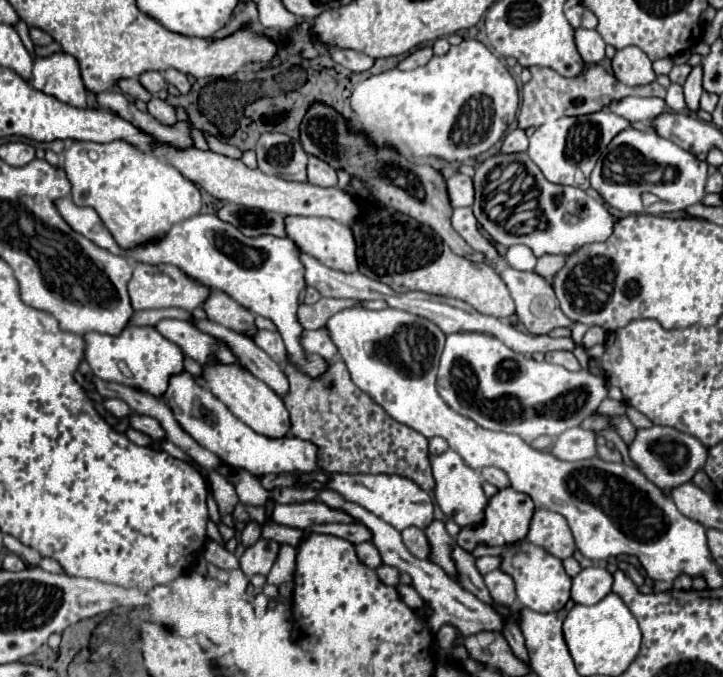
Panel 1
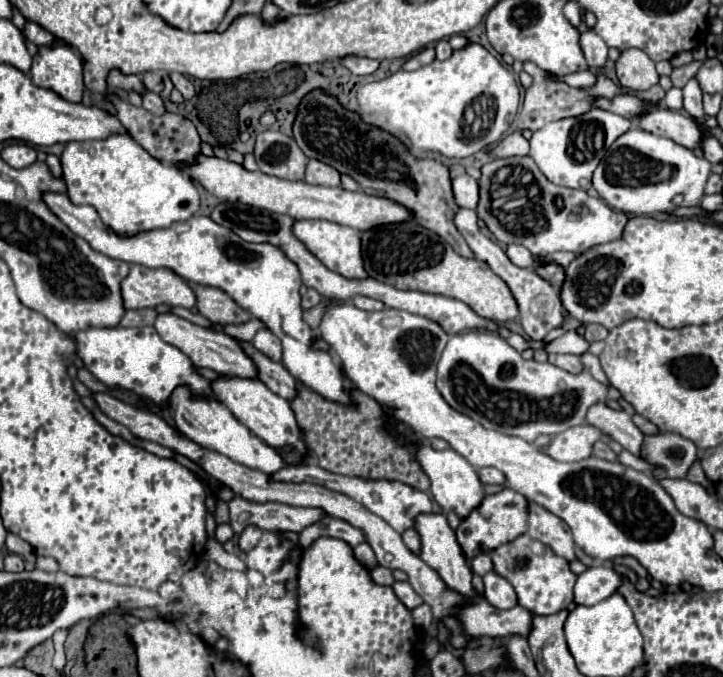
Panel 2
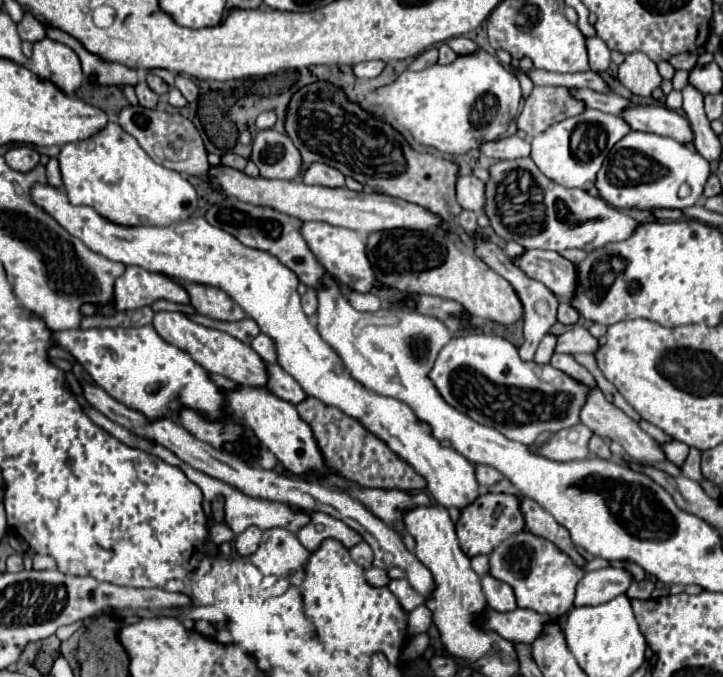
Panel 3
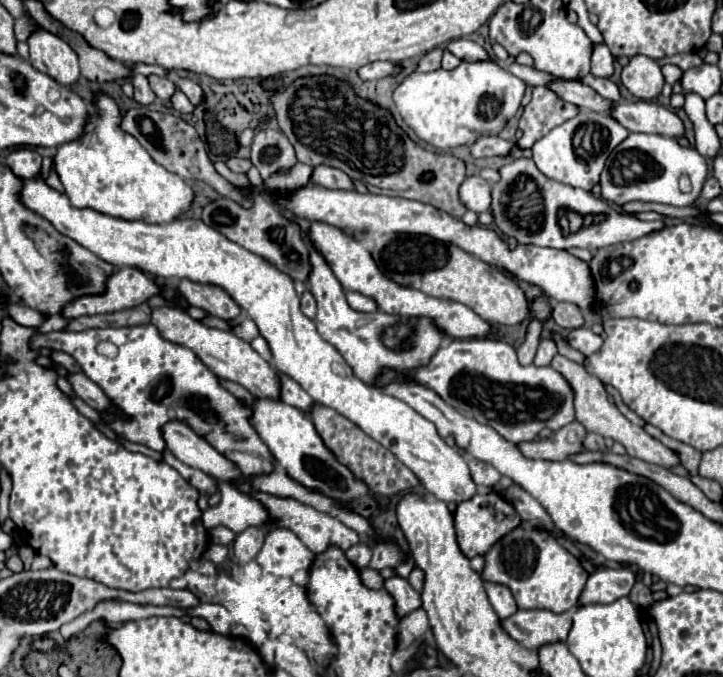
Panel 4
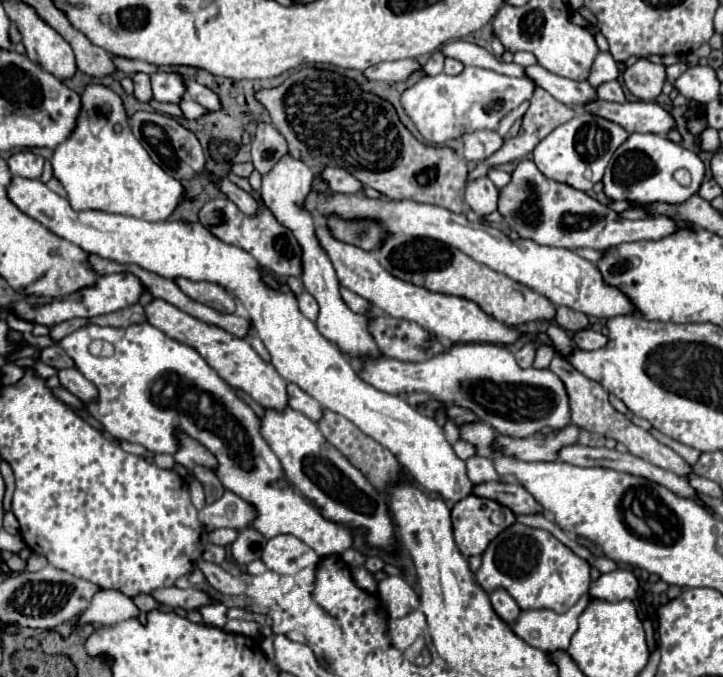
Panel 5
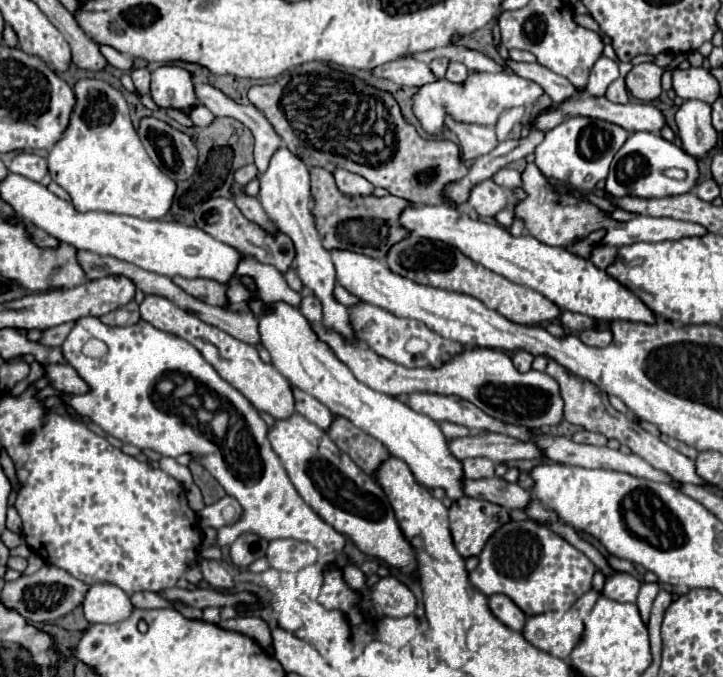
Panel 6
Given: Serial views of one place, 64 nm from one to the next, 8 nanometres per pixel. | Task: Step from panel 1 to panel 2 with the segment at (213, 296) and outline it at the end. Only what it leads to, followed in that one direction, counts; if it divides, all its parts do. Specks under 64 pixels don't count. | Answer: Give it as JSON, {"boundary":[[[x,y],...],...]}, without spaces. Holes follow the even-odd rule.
{"boundary":[[[196,286],[196,308],[202,316],[212,320],[214,324],[242,324],[250,320],[250,314],[244,312],[226,292],[208,286]]]}

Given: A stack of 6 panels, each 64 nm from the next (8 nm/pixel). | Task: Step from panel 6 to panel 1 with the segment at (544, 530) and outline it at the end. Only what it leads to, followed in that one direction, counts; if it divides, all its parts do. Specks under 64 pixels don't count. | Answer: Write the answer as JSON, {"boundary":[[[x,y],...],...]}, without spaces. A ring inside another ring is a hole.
{"boundary":[[[520,540],[520,542],[512,544],[500,556],[502,556],[502,566],[500,568],[514,578],[516,592],[518,592],[516,596],[518,596],[518,602],[524,608],[548,614],[548,612],[558,612],[566,606],[566,602],[570,600],[572,578],[566,574],[560,558],[552,556],[542,546],[530,544],[528,540]]]}

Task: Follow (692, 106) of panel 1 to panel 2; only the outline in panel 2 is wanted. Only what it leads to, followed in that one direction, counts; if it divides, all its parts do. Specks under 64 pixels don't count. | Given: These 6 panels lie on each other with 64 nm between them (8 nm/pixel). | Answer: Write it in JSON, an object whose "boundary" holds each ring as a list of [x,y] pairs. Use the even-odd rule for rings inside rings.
{"boundary":[[[692,78],[684,88],[684,110],[694,118],[694,122],[698,124],[700,130],[706,130],[706,114],[702,108],[702,90],[696,84],[696,80]]]}

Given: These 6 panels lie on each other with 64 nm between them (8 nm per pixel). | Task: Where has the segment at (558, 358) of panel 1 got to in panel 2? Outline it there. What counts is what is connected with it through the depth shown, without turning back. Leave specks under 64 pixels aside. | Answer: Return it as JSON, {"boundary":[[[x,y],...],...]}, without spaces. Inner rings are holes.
{"boundary":[[[550,354],[548,362],[562,368],[562,370],[566,370],[566,372],[572,372],[572,374],[580,374],[584,370],[580,358],[572,356],[572,354]]]}

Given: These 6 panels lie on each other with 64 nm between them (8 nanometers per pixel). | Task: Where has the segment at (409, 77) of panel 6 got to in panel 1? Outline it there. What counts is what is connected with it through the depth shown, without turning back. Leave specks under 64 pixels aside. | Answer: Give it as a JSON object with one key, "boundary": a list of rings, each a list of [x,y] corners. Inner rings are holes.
{"boundary":[[[328,48],[328,54],[338,62],[342,64],[344,68],[352,70],[352,72],[366,72],[374,66],[374,60],[370,56],[364,56],[360,52],[354,52],[354,50],[338,50],[338,48]]]}

